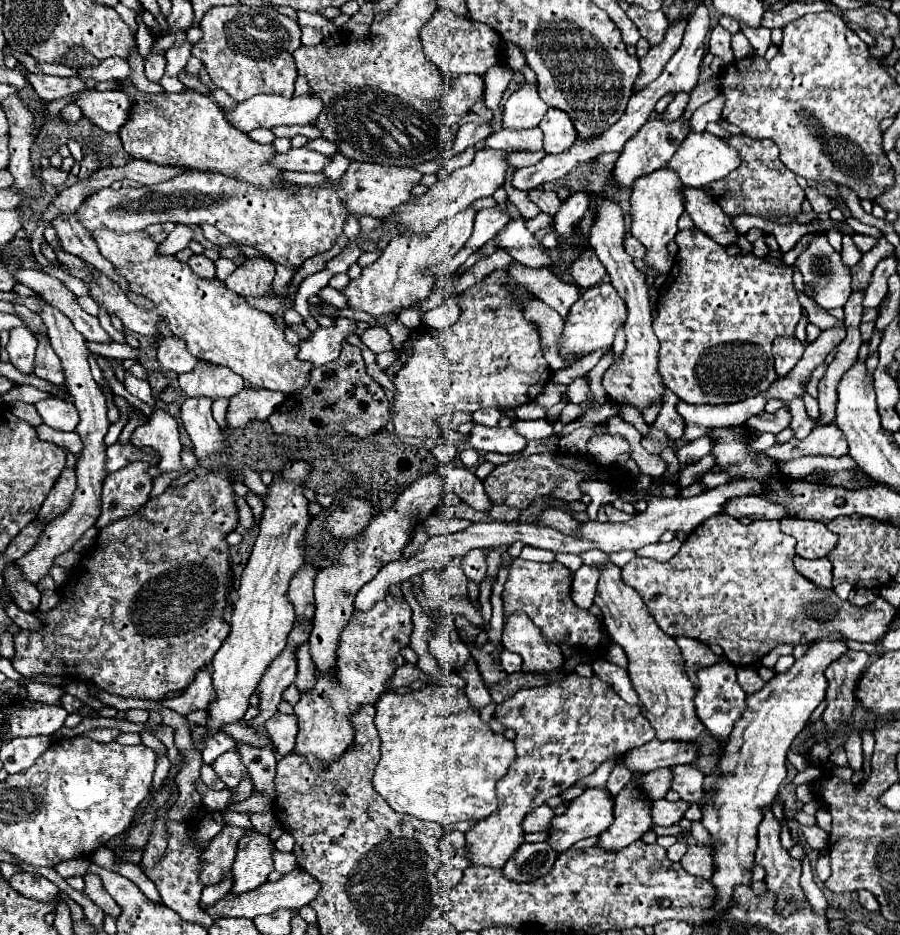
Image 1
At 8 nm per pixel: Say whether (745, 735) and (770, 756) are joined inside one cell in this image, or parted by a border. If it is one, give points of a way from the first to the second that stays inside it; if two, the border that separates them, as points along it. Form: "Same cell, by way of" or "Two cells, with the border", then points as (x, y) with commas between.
Same cell, by way of (755, 750)

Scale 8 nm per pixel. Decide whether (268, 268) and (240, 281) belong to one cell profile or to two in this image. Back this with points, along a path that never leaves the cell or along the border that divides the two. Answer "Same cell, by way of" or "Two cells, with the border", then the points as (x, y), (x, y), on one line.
Same cell, by way of (253, 274)

